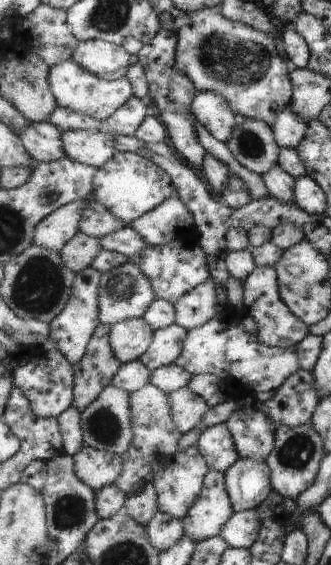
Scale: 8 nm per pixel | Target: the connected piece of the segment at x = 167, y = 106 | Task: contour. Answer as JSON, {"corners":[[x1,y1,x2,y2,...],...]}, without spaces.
{"corners":[[161,29,157,38,140,52,139,61,143,62,151,85,156,89,154,101,160,109,164,123,168,128,174,143,174,149,203,174,208,153,205,146,201,144,201,138,195,124,196,115,192,110,193,100,198,95,197,86,191,78,187,78,185,74,181,74,175,68,179,39,176,31]]}

